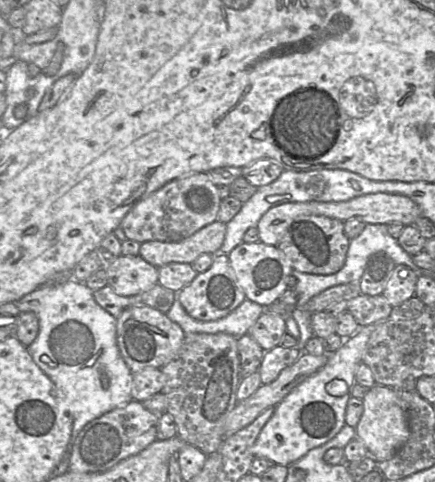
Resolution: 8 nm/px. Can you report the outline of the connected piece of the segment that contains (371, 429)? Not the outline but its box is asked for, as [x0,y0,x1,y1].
[355,385,410,462]

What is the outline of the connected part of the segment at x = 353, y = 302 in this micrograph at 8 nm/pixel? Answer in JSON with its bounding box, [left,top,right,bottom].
[347,294,394,327]

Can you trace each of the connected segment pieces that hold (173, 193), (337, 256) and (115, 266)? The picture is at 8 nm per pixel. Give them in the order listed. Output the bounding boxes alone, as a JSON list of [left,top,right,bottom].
[[120,173,221,244],[277,215,350,275],[106,255,158,296]]

